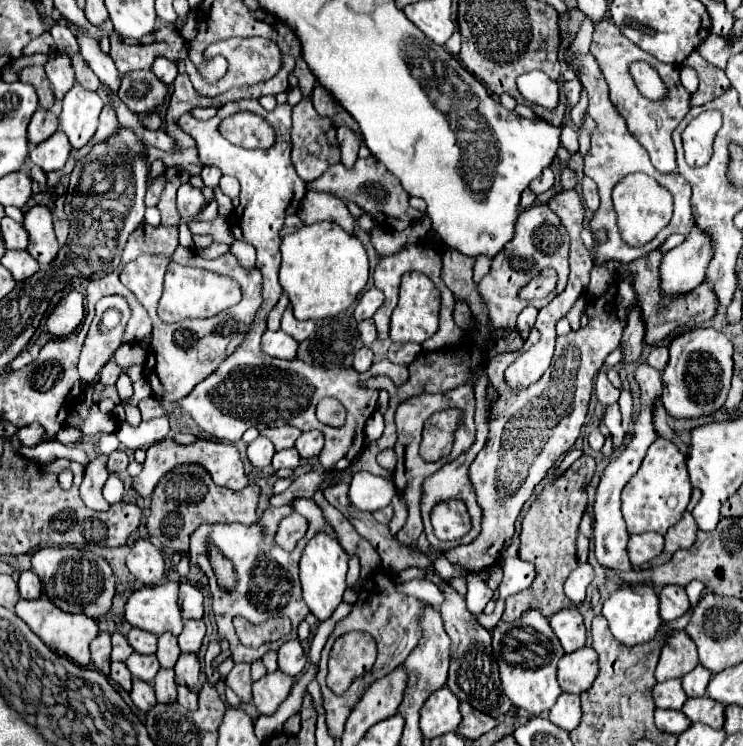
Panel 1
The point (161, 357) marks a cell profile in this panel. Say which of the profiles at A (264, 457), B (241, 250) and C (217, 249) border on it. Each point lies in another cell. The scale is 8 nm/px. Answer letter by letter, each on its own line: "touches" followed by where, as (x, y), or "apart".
A: apart
B: touches (239, 261)
C: touches (210, 259)

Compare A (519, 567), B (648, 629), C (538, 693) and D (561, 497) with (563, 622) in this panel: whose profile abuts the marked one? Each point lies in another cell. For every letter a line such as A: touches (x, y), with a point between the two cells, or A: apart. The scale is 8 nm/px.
A: apart
B: apart
C: touches (556, 636)
D: touches (559, 610)

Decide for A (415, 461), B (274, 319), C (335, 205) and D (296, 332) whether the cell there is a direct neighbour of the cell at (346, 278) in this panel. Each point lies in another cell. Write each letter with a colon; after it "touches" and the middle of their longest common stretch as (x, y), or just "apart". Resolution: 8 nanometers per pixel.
A: apart
B: touches (287, 298)
C: touches (331, 221)
D: touches (297, 318)

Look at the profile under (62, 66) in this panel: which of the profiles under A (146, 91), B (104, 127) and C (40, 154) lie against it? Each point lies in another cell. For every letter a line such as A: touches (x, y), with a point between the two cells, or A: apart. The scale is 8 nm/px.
A: apart
B: apart
C: apart

